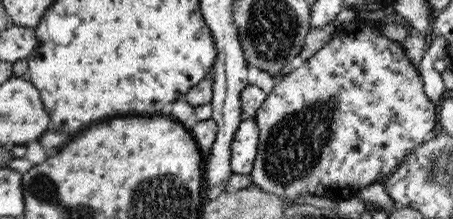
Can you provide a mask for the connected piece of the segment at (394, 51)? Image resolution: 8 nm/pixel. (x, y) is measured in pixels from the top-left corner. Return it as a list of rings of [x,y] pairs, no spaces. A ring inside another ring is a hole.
[[[361,17],[350,22],[344,22],[336,27],[331,40],[319,49],[312,57],[293,72],[285,74],[278,81],[271,93],[266,95],[263,105],[257,110],[254,120],[257,121],[259,130],[258,155],[254,161],[254,169],[250,173],[252,183],[263,190],[279,198],[295,199],[299,196],[314,195],[327,197],[333,201],[349,200],[357,191],[353,189],[367,188],[371,183],[380,183],[386,179],[399,163],[414,151],[418,145],[425,141],[425,137],[437,127],[435,117],[435,105],[425,97],[423,93],[423,81],[417,73],[417,69],[408,57],[405,57],[405,48],[399,42],[395,42],[383,35],[382,28],[377,21],[369,21]]]

